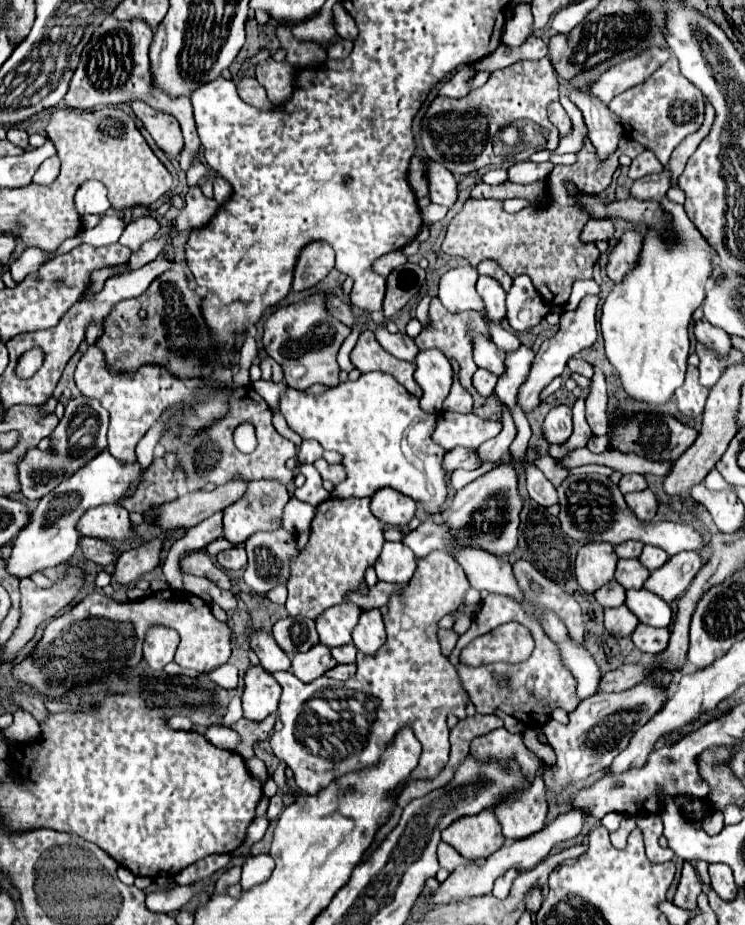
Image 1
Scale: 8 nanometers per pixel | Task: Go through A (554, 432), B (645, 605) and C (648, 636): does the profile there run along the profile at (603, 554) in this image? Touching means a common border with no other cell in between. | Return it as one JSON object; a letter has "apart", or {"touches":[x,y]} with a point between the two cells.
{"A":"apart","B":"apart","C":"apart"}

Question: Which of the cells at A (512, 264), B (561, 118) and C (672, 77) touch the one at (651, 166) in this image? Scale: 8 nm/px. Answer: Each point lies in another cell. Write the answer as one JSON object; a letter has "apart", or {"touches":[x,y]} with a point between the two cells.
{"A":{"touches":[638,154]},"B":"apart","C":{"touches":[655,156]}}

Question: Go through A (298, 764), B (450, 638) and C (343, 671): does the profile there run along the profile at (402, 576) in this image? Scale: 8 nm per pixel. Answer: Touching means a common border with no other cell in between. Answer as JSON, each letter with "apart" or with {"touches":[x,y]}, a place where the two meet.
{"A":{"touches":[414,572]},"B":"apart","C":"apart"}

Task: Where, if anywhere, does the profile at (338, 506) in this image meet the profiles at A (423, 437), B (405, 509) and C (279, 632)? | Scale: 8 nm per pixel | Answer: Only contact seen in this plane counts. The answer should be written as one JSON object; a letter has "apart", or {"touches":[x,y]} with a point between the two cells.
{"A":{"touches":[349,498]},"B":{"touches":[374,514]},"C":{"touches":[302,615]}}

